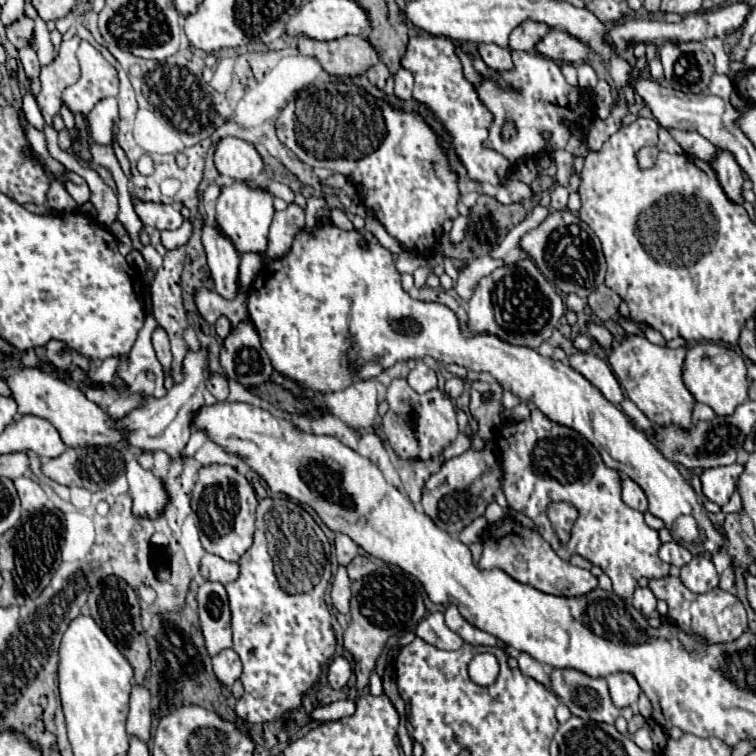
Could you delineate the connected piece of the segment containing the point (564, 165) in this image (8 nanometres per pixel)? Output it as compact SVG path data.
M555 151L553 159L557 163L557 183L569 187L569 179L573 175L573 155L567 151Z

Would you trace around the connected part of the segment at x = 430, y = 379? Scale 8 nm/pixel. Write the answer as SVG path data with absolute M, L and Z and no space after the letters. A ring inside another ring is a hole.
M415 361L415 363L411 363L411 371L407 375L407 383L417 393L425 393L425 391L431 391L431 389L437 387L437 375L423 361Z

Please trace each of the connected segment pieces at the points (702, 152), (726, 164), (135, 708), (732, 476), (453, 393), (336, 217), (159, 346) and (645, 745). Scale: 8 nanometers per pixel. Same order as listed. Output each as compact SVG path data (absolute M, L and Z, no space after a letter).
M671 129L669 133L675 137L675 141L683 147L683 151L685 151L687 155L697 157L697 159L703 159L705 163L713 163L713 159L717 157L715 145L709 143L709 141L707 141L705 137L701 137L699 133L695 133L695 131L687 133L687 131L677 131L677 129Z
M721 153L713 163L717 179L733 203L743 203L743 171L731 153Z
M133 685L131 705L127 715L127 733L143 739L143 743L151 737L151 709L149 709L149 691L141 685Z
M733 463L733 465L727 465L727 467L705 469L701 473L701 483L703 483L705 497L709 501L717 503L717 505L725 505L729 501L729 497L735 493L741 473L743 473L741 463Z
M453 377L445 383L445 393L451 397L451 399L457 399L463 395L463 381L459 377Z
M333 209L331 211L331 223L335 223L335 227L339 227L343 231L351 231L353 229L353 223L349 221L347 213L341 211L341 209Z
M157 327L153 331L153 347L155 347L155 353L157 353L157 359L159 363L163 365L163 371L165 375L171 375L171 361L173 361L173 355L169 351L169 339L167 339L167 333Z
M646 725L639 729L634 735L634 742L643 750L653 750L653 742L651 738L651 728Z

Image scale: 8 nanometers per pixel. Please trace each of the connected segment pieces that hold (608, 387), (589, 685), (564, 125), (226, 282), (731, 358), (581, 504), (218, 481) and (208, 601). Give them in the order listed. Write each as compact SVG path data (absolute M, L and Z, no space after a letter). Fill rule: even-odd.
M575 353L569 357L569 365L579 371L585 379L589 379L591 385L595 385L607 401L613 405L619 405L623 401L623 391L619 387L619 381L615 379L613 371L609 369L607 361L597 357L595 353Z
M555 669L551 675L551 689L565 703L573 715L587 721L615 723L619 709L611 703L607 681L593 679L575 669Z
M511 51L511 55L513 55L513 69L499 71L507 87L499 87L489 77L479 75L481 83L475 85L475 91L479 95L479 101L493 115L487 147L491 147L493 151L499 151L513 165L523 159L537 157L539 153L553 153L555 149L565 149L567 141L573 135L581 137L577 111L589 111L589 109L587 109L587 103L581 103L585 99L579 87L573 87L565 81L555 61L547 57L539 57L535 53L527 53L527 51ZM507 119L511 119L517 125L517 135L511 137L511 141L501 139L501 125ZM543 133L549 133L549 139L545 139Z
M215 225L203 227L203 245L215 291L225 299L235 299L239 293L239 253Z
M697 343L689 347L683 369L683 381L693 393L695 401L709 405L715 415L733 415L735 407L749 399L747 365L737 351L721 343Z
M531 409L529 419L507 423L501 433L507 443L501 453L507 503L511 509L531 517L539 533L543 533L543 539L561 559L569 561L569 557L577 553L593 565L599 565L613 581L613 591L623 599L631 599L639 577L653 579L669 575L669 565L657 555L661 547L657 531L645 523L643 515L621 501L619 473L603 465L599 453L587 439L583 439L583 435L551 421L539 409ZM577 451L585 453L579 455ZM551 501L569 501L579 509L579 523L573 525L571 541L565 545L559 543L551 523L547 523L545 507Z
M207 465L199 471L191 505L199 519L203 549L225 561L239 561L251 547L255 533L257 497L253 485L229 465Z
M201 583L197 589L199 623L205 647L211 657L231 647L231 613L227 593L221 583Z

